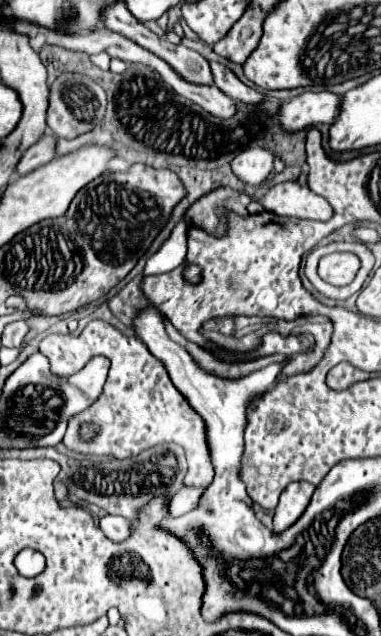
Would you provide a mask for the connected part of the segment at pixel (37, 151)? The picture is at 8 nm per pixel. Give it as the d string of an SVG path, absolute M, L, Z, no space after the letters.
M47 131L35 145L31 145L23 153L23 157L21 157L19 165L17 165L17 173L25 175L25 173L31 173L33 169L49 163L55 157L55 143L57 143L55 135Z

